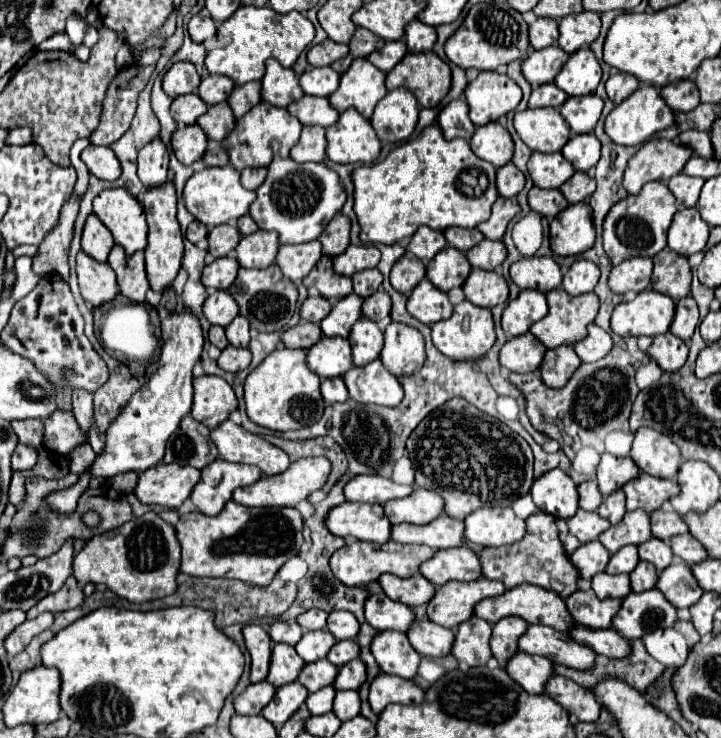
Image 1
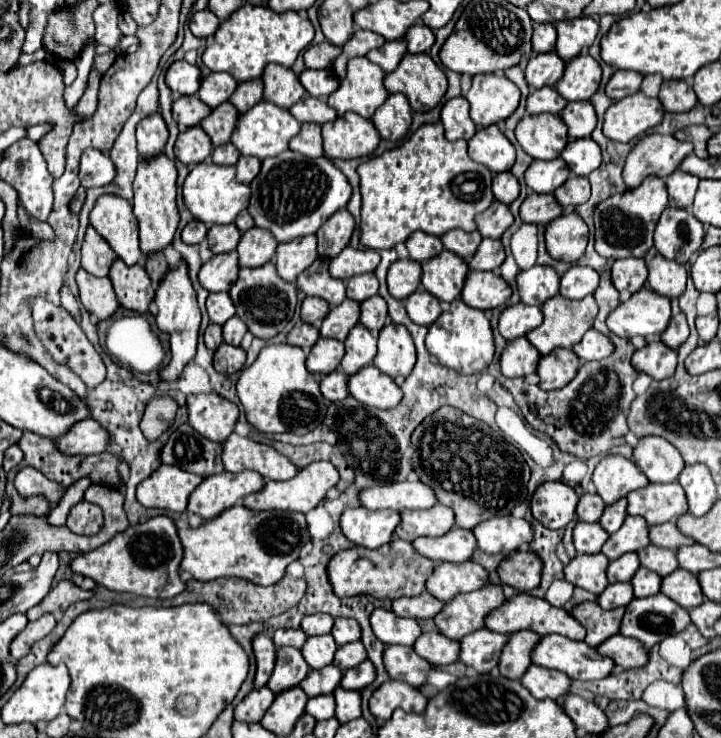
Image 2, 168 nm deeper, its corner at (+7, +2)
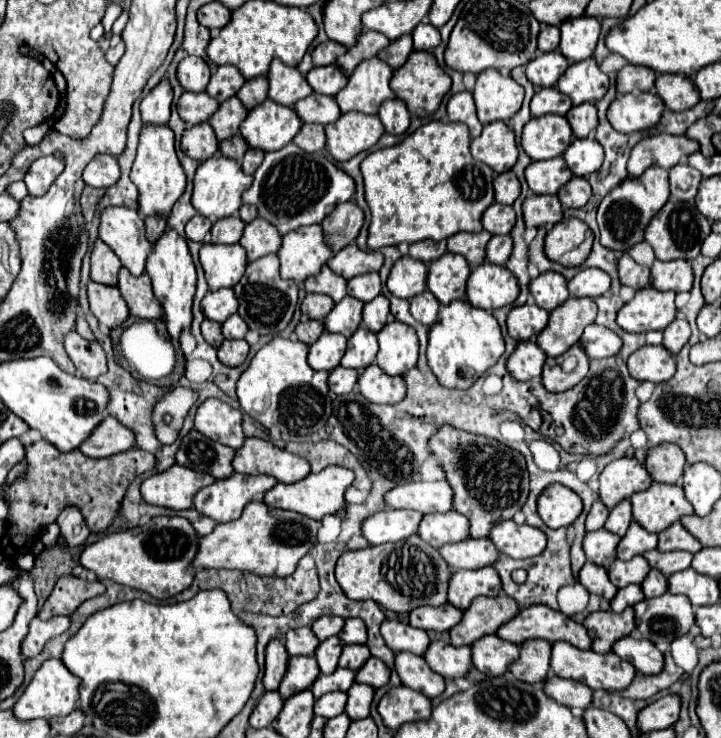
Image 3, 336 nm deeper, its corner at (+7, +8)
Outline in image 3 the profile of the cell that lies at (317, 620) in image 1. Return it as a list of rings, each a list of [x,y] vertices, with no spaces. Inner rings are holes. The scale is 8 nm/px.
[[[324,616],[324,618],[320,618],[320,620],[316,620],[314,624],[312,624],[312,632],[316,634],[316,638],[320,640],[320,642],[324,642],[326,638],[330,638],[330,636],[338,636],[338,632],[344,628],[344,620],[340,620],[338,616]]]

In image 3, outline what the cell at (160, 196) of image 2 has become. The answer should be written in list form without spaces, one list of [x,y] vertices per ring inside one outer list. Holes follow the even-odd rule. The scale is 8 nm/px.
[[[144,124],[140,130],[138,154],[130,172],[132,182],[138,186],[140,192],[140,214],[150,216],[168,216],[174,202],[182,196],[186,186],[186,174],[178,162],[176,148],[174,148],[174,132],[168,124]]]

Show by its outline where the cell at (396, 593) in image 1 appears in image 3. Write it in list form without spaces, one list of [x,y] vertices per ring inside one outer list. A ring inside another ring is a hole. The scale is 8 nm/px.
[[[444,604],[444,608],[416,608],[416,612],[410,612],[410,624],[414,628],[434,632],[446,632],[460,620],[462,612],[458,608],[452,608],[452,604]]]

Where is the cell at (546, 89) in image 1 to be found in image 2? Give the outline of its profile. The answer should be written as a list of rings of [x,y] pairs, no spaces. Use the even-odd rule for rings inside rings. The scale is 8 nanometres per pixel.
[[[550,86],[536,88],[526,98],[526,112],[528,114],[542,114],[542,112],[558,114],[564,106],[566,106],[566,100],[556,92],[556,88],[550,88]]]

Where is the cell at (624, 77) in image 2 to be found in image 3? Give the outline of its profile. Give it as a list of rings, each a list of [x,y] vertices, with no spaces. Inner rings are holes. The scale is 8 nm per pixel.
[[[626,64],[620,72],[618,72],[618,80],[616,80],[616,90],[618,94],[628,94],[628,92],[648,92],[654,88],[654,80],[656,80],[656,72],[646,68],[646,66],[634,66],[634,64]]]

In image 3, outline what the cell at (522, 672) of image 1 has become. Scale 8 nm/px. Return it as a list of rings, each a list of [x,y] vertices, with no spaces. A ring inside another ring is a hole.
[[[550,676],[544,684],[548,696],[558,700],[568,708],[586,710],[592,706],[592,690],[584,688],[584,684],[576,684],[574,680],[560,680],[558,676]]]

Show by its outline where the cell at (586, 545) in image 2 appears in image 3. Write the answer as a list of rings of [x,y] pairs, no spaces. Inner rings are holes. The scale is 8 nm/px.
[[[604,528],[600,532],[588,532],[584,538],[584,552],[590,562],[604,566],[604,562],[608,558],[616,558],[618,542],[620,542],[620,538],[612,536],[612,532],[608,532]]]

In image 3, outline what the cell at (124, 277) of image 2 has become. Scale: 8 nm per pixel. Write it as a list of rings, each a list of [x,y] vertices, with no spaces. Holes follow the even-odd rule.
[[[122,268],[118,278],[120,278],[118,288],[120,288],[132,316],[144,318],[144,320],[158,320],[162,316],[162,304],[158,302],[158,298],[152,292],[148,274],[132,276],[126,268]]]

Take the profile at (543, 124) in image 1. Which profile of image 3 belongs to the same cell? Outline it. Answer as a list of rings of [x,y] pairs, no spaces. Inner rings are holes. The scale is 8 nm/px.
[[[564,116],[532,118],[524,126],[522,148],[532,160],[550,160],[562,156],[572,142],[572,128]]]

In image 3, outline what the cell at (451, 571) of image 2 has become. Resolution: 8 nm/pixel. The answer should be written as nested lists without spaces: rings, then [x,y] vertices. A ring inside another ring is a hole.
[[[482,568],[476,572],[454,572],[452,588],[448,588],[448,602],[458,610],[470,608],[476,596],[498,596],[502,588],[500,576],[494,568]]]

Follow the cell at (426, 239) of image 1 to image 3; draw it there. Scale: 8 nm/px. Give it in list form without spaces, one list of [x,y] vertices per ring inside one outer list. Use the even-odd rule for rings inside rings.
[[[422,240],[420,244],[410,244],[410,256],[422,262],[434,262],[440,256],[446,254],[446,242],[440,240],[440,244],[432,244],[430,240]]]

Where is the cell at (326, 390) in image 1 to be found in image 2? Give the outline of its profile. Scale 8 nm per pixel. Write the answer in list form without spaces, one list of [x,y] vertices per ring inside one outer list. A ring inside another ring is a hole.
[[[334,370],[330,374],[326,374],[320,382],[320,390],[324,394],[324,398],[328,398],[330,402],[338,402],[344,400],[348,396],[348,386],[346,386],[346,374],[342,370]]]

